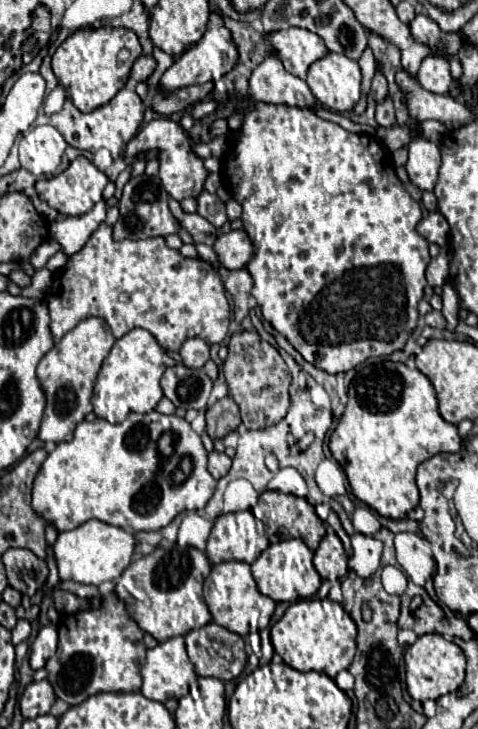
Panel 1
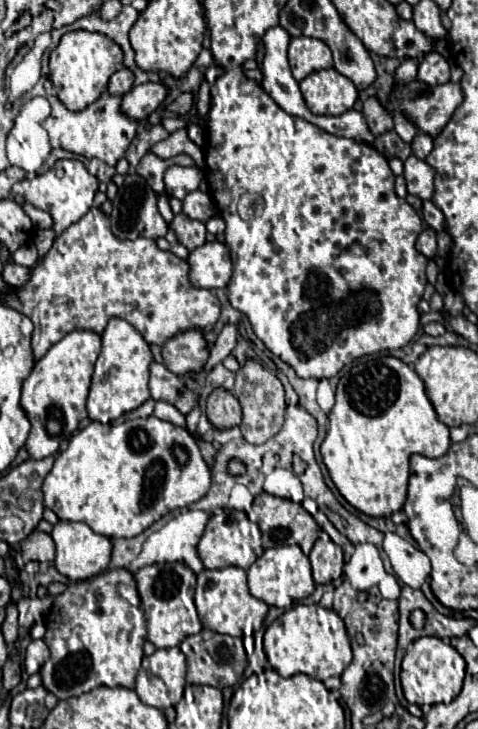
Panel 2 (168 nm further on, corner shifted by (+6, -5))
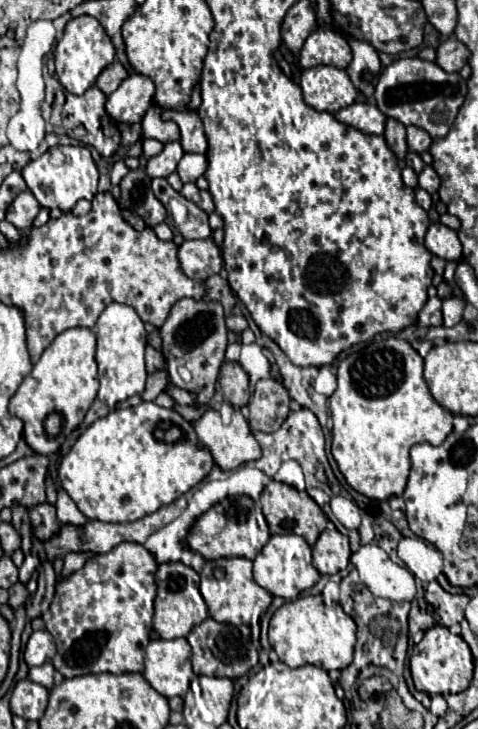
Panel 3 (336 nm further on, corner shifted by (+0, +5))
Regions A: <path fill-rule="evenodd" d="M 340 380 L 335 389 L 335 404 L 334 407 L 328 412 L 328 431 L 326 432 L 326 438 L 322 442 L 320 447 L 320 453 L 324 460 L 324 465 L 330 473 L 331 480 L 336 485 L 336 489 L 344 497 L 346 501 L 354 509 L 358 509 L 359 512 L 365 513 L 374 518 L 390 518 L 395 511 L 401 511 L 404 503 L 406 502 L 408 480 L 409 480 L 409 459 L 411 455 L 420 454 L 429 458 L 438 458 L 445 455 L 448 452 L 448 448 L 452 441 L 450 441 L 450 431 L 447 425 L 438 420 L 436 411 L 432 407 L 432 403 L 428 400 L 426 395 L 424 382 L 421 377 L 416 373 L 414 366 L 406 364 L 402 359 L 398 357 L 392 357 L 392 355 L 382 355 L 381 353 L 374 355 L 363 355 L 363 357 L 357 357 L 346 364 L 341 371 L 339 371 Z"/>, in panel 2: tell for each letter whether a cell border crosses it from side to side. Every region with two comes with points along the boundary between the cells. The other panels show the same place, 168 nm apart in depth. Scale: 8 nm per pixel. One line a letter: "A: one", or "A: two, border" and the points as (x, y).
A: one

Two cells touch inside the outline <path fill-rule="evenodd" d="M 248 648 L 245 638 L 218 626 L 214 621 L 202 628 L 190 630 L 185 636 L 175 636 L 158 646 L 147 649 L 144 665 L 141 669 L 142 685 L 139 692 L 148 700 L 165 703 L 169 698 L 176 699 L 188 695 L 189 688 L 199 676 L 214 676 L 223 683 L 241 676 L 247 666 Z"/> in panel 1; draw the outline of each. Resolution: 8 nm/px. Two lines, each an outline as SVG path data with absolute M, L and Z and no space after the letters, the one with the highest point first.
M214 621L208 622L202 628L190 630L184 636L188 657L194 664L198 676L214 676L223 683L241 676L247 666L248 648L245 646L245 638L218 626Z
M175 636L165 642L159 642L158 646L147 649L144 665L141 669L142 685L139 692L148 700L165 703L169 698L176 699L188 695L189 688L196 683L199 676L188 657L184 636Z

